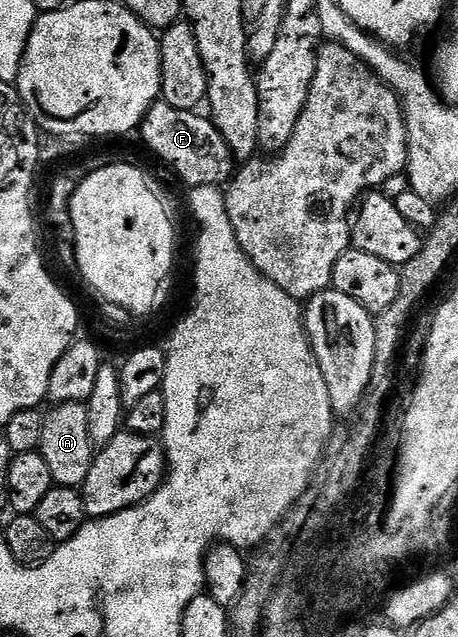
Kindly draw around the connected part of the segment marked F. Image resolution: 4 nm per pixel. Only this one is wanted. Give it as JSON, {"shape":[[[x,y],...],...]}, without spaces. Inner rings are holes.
{"shape":[[[158,101],[146,113],[144,122],[138,128],[138,135],[144,138],[144,143],[161,159],[164,163],[169,163],[182,178],[188,182],[189,188],[194,187],[220,187],[227,184],[233,178],[234,172],[237,170],[238,163],[232,154],[230,145],[226,145],[226,141],[222,137],[222,133],[218,133],[218,129],[213,125],[211,118],[207,114],[197,113],[196,111],[183,111],[182,109],[174,109],[174,105]]]}

